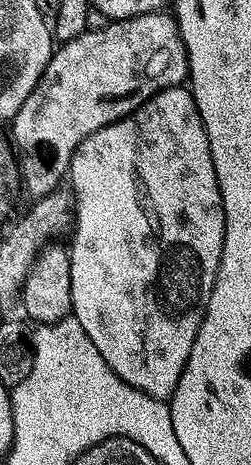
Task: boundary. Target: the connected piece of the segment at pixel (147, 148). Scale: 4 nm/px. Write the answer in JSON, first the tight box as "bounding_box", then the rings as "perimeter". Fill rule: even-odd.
{"bounding_box":[68,87,226,398],"perimeter":[[[189,87],[166,88],[163,92],[157,92],[151,100],[146,100],[139,106],[134,115],[126,117],[113,127],[96,130],[96,134],[92,134],[74,151],[74,156],[70,160],[68,184],[74,194],[72,225],[74,241],[68,244],[71,260],[72,315],[78,319],[80,326],[84,326],[84,334],[92,338],[92,346],[100,350],[104,362],[108,362],[110,369],[124,383],[149,396],[169,398],[174,395],[176,386],[180,382],[180,374],[188,362],[188,354],[192,354],[192,342],[196,342],[196,334],[202,325],[208,298],[216,282],[226,229],[222,195],[216,178],[216,166],[212,166],[208,134],[204,130],[204,122],[200,118],[194,95]],[[114,132],[118,136],[123,136],[126,144],[114,144]]]}

